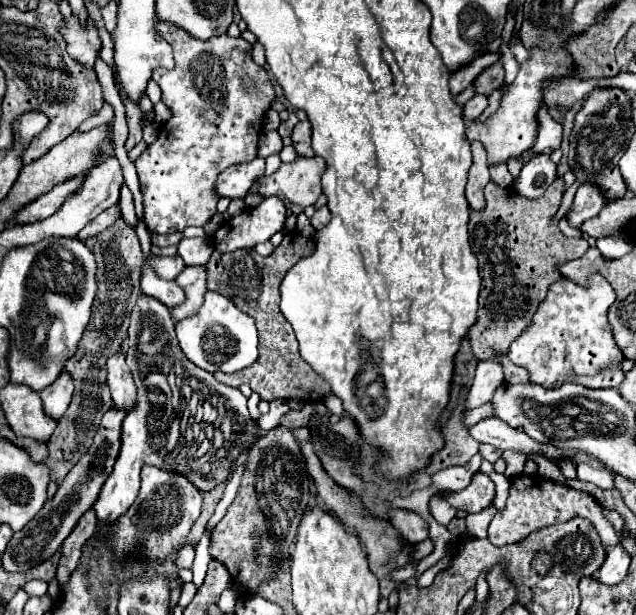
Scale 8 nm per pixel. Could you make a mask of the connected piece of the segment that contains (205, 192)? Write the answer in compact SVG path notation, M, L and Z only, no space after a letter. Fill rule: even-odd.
M158 21L158 33L172 45L174 49L174 71L154 71L154 81L162 89L162 101L172 111L172 117L160 127L158 139L146 147L146 151L134 161L136 173L140 179L140 191L144 199L144 217L146 225L154 233L176 233L186 227L204 227L210 217L216 213L218 195L214 195L214 179L228 167L248 163L258 155L258 137L262 131L264 115L274 101L274 87L264 67L254 65L250 57L252 45L242 37L232 39L228 35L220 35L208 41L200 41L192 37L182 27ZM236 57L242 57L242 65L236 65ZM248 73L252 77L242 77Z

